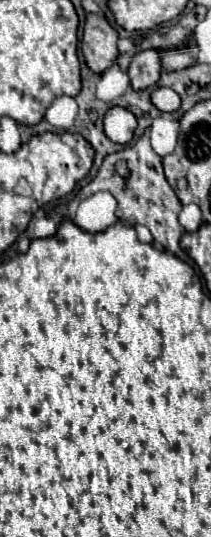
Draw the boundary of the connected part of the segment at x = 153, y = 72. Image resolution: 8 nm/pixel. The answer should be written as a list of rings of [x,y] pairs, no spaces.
[[[154,49],[136,53],[130,67],[128,67],[130,85],[134,91],[142,91],[146,87],[152,87],[158,81],[160,73],[162,73],[160,57],[158,57],[158,53],[154,53]]]

